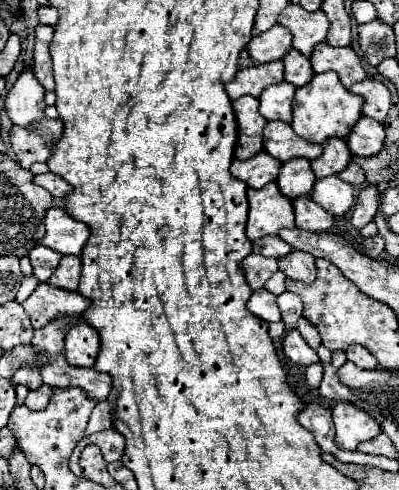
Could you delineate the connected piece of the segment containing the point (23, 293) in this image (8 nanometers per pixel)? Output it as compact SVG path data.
M24 277L24 281L22 281L22 285L20 285L20 289L18 289L18 295L16 295L16 301L18 303L22 303L22 301L26 301L28 299L28 295L36 289L36 279L34 277Z

